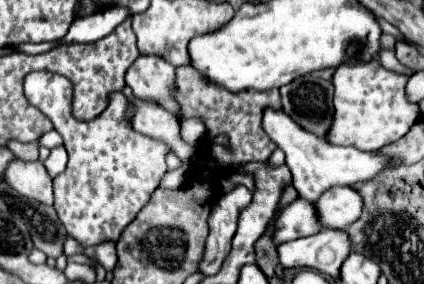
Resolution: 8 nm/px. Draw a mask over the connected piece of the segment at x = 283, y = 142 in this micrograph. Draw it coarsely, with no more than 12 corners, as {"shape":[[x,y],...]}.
{"shape":[[281,110],[263,130],[285,152],[299,196],[369,182],[381,152],[331,146]]}

